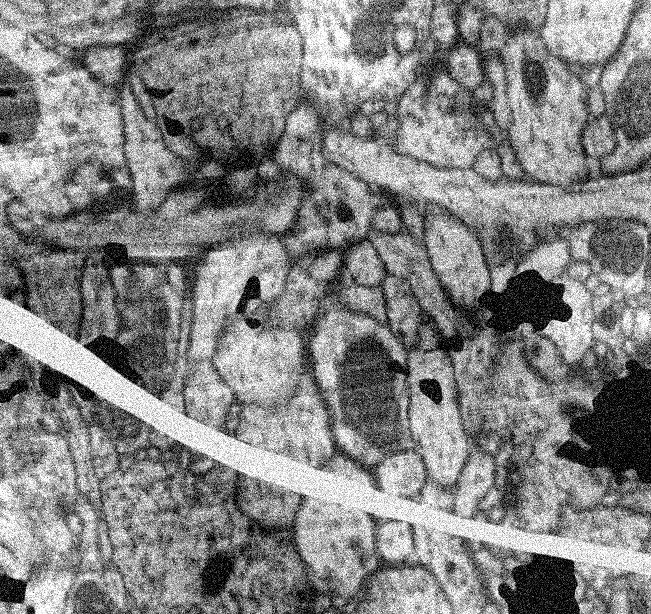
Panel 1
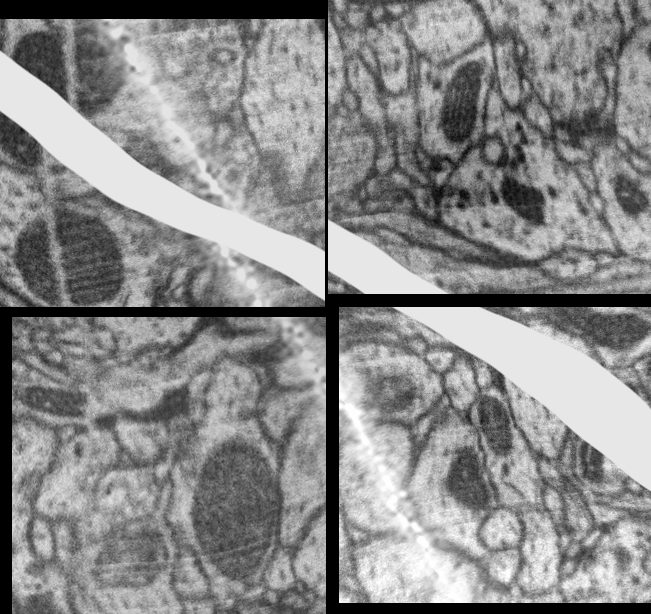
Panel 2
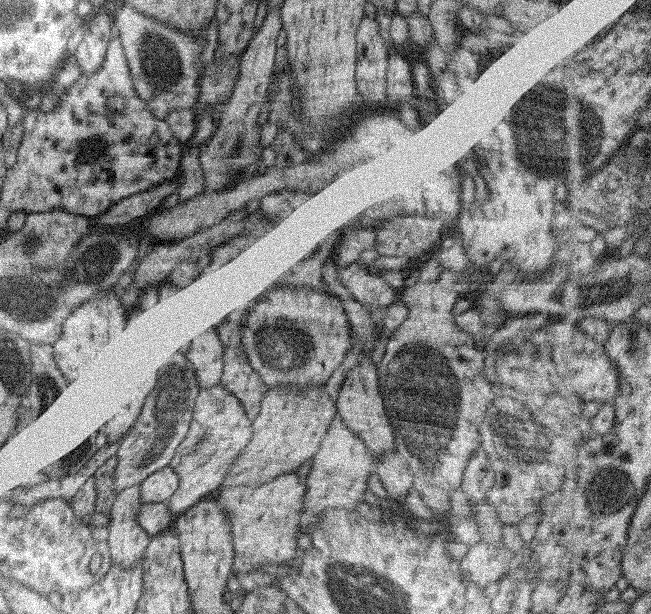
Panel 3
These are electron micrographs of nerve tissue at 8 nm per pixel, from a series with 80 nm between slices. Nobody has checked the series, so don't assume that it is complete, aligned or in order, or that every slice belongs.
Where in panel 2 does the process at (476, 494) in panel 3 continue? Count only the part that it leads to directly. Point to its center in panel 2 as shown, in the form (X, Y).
(193, 583)

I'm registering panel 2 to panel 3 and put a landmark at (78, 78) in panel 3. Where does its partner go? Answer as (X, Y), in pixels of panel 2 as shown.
(525, 121)

